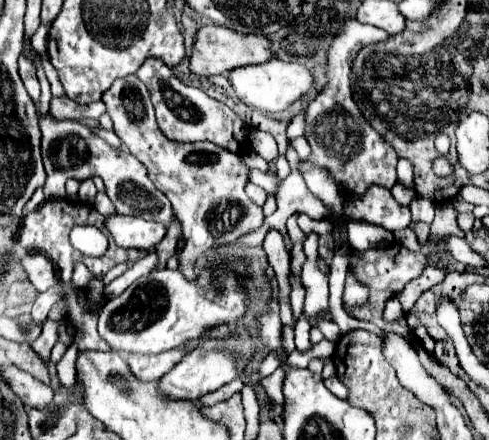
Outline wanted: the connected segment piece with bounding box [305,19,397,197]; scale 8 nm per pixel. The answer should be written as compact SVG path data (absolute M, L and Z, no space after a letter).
M349 19L341 35L333 39L333 45L329 49L329 63L327 63L329 83L309 103L307 113L305 113L305 139L311 145L311 155L305 161L321 169L327 169L331 177L339 183L343 193L353 195L353 197L363 197L371 185L393 187L393 183L397 181L395 149L389 143L385 143L385 139L363 117L359 105L353 99L353 89L351 89L351 79L349 79L351 65L359 49L367 45L383 43L389 37L391 35L383 29Z

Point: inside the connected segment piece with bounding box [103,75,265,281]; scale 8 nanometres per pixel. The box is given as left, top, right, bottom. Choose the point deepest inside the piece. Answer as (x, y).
(204, 183)

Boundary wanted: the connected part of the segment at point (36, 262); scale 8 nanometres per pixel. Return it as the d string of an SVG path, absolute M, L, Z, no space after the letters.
M39 253L23 257L21 264L38 292L45 292L58 282L53 264Z

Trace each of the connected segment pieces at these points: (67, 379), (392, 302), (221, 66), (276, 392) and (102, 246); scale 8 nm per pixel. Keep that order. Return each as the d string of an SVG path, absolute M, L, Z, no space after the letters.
M75 337L73 343L67 348L67 353L63 355L63 359L57 363L59 381L67 387L75 383L75 359L78 355L77 341L79 341L79 337Z
M393 296L389 301L387 301L383 317L386 321L393 322L404 316L401 304L397 296Z
M209 25L209 27L199 29L189 63L191 63L191 71L197 75L219 75L219 73L227 73L243 65L267 63L267 59L273 59L273 57L275 57L275 51L273 51L271 39L263 35L241 35L227 27Z
M278 367L275 370L273 375L269 375L269 377L265 377L263 381L261 381L261 385L263 385L263 389L265 389L265 393L273 399L273 403L275 403L275 409L273 409L273 415L275 415L275 421L277 423L283 423L283 419L281 419L281 413L283 413L283 377L284 377L284 368Z
M75 225L69 241L87 257L101 257L107 251L107 237L95 225Z

